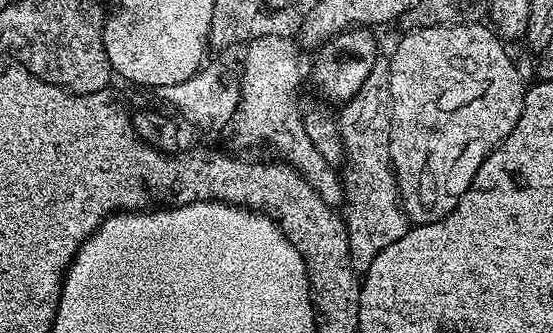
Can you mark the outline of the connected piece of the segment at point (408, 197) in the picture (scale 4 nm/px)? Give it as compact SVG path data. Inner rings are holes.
M485 22L461 23L455 27L416 27L413 31L405 32L401 37L403 39L394 47L394 55L389 56L390 163L394 167L394 176L398 182L398 198L402 201L402 208L406 210L407 220L414 225L439 223L448 213L452 213L452 209L456 209L460 197L464 197L464 193L472 185L472 177L476 177L480 165L502 144L508 137L508 133L512 133L512 129L520 121L528 83L522 80L513 57L506 52L507 44Z

